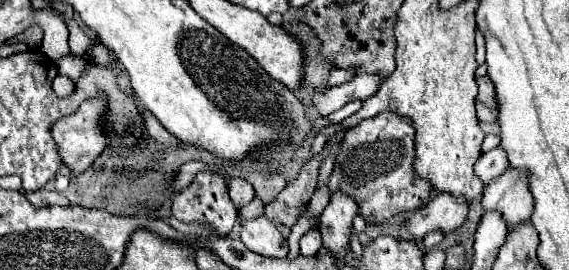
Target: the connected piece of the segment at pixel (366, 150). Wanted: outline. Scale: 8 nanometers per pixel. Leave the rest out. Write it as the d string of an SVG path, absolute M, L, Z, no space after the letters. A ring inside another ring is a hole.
M384 111L382 115L366 119L346 131L346 139L340 143L340 153L334 161L334 169L328 177L326 189L330 195L334 195L334 191L346 191L346 195L350 195L358 203L360 215L364 217L366 223L382 225L400 213L420 209L432 195L430 185L414 175L412 161L414 161L414 127L410 127L406 119L394 115L392 111Z

